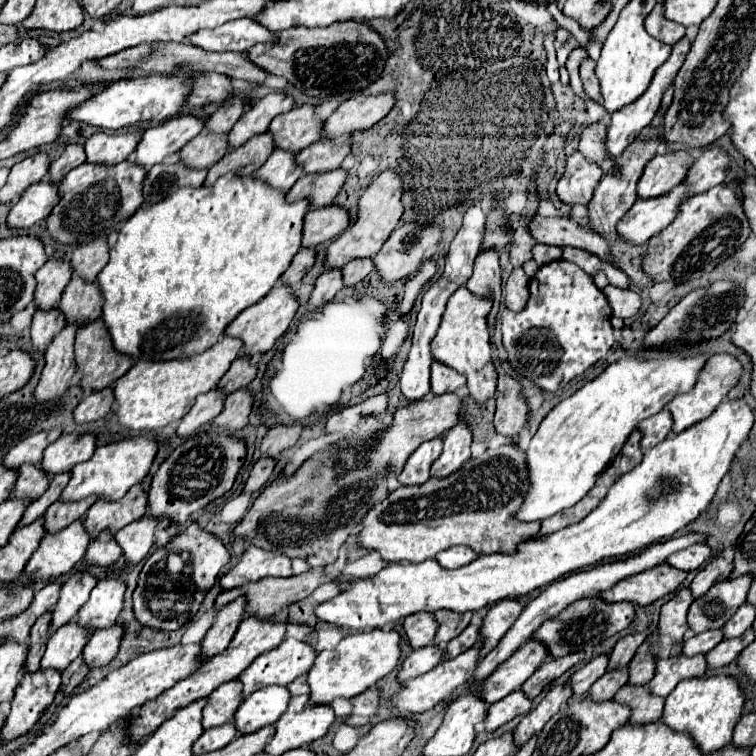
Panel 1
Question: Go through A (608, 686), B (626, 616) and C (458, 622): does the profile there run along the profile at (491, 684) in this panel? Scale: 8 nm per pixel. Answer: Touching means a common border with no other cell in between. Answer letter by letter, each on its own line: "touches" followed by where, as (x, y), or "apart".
A: apart
B: touches (542, 644)
C: apart

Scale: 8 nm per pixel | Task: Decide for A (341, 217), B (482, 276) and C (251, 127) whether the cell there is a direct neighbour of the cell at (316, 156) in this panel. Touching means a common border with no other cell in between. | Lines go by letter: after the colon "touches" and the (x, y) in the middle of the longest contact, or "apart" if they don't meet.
A: apart
B: apart
C: apart

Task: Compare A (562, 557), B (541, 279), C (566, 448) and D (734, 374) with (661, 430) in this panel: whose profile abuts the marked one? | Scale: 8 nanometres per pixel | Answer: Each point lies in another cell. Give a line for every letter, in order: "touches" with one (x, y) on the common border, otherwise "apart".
A: touches (657, 443)
B: apart
C: touches (650, 415)
D: touches (672, 418)

